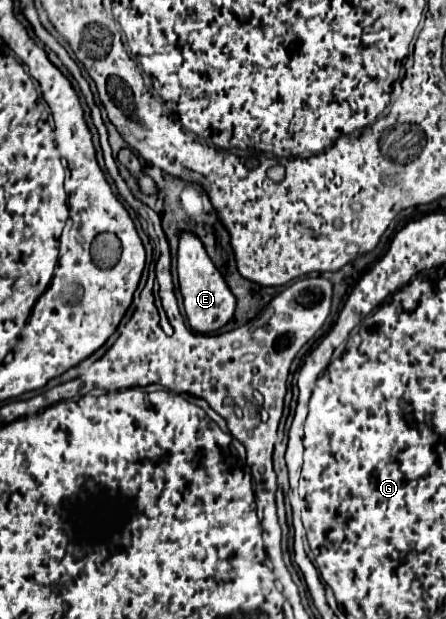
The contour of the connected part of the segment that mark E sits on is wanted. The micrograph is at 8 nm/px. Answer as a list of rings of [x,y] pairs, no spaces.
[[[179,231],[177,239],[179,239],[177,273],[179,273],[179,289],[181,289],[181,295],[183,295],[183,301],[185,301],[187,321],[199,333],[217,331],[233,317],[237,299],[229,291],[223,275],[217,271],[217,267],[209,259],[201,239],[197,239],[195,233],[191,233],[191,231]]]

